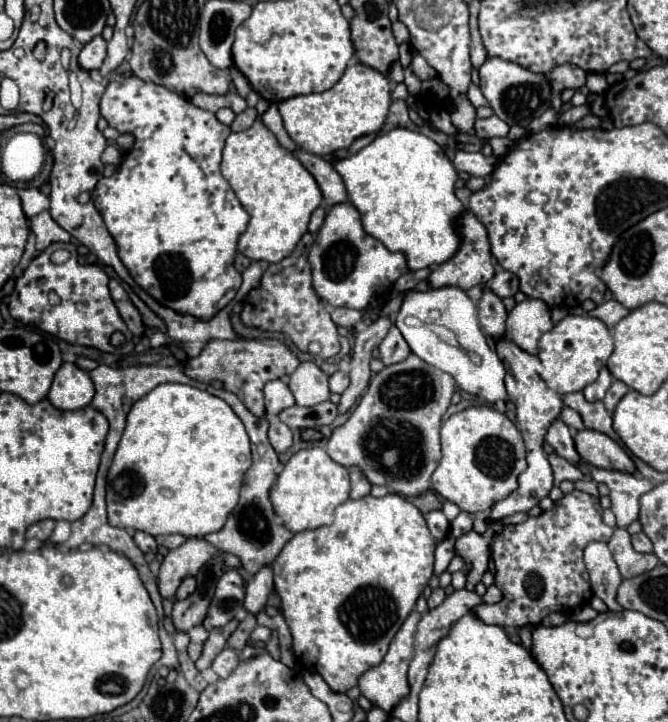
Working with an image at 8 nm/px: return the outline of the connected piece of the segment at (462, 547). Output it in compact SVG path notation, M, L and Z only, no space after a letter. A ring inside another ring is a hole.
M493 522L487 524L487 530L483 534L477 534L475 530L463 534L457 538L455 550L459 556L465 560L465 570L467 570L467 580L471 584L479 584L483 574L489 568L489 550L495 534L503 530L503 522Z

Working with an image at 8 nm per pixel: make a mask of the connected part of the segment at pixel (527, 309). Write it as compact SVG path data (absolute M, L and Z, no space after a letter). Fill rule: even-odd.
M525 300L517 304L507 318L507 338L529 354L537 354L541 334L551 328L549 306L543 300Z

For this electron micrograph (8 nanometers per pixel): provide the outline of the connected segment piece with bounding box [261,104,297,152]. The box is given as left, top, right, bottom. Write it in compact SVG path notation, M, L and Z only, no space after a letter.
M271 104L271 106L261 114L261 122L277 136L277 140L279 140L279 144L281 144L283 148L287 148L287 150L291 150L291 152L297 148L297 144L289 138L287 130L283 128L283 120L281 120L281 114L279 114L279 110L277 110L275 104Z

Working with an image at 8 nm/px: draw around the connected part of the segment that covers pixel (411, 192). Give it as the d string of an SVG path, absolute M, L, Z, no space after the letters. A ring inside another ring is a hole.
M395 128L383 136L377 136L371 144L367 144L357 154L337 160L333 166L345 182L349 200L363 216L365 232L381 240L387 250L405 252L411 270L429 268L455 256L461 244L455 218L459 218L465 212L465 206L455 196L455 182L459 174L453 162L445 156L445 150L437 142L423 136L421 132Z

